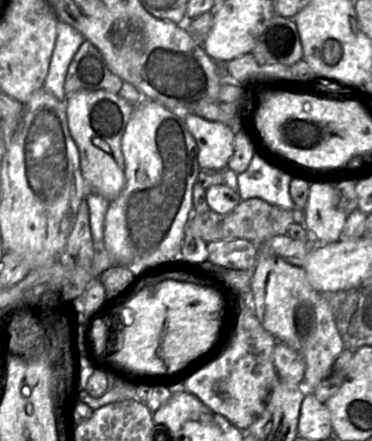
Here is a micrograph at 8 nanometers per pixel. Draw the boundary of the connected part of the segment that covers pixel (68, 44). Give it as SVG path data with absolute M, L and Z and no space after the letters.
M58 20L57 38L49 63L44 89L59 101L66 101L64 82L69 64L75 53L86 41L78 30L71 25Z

